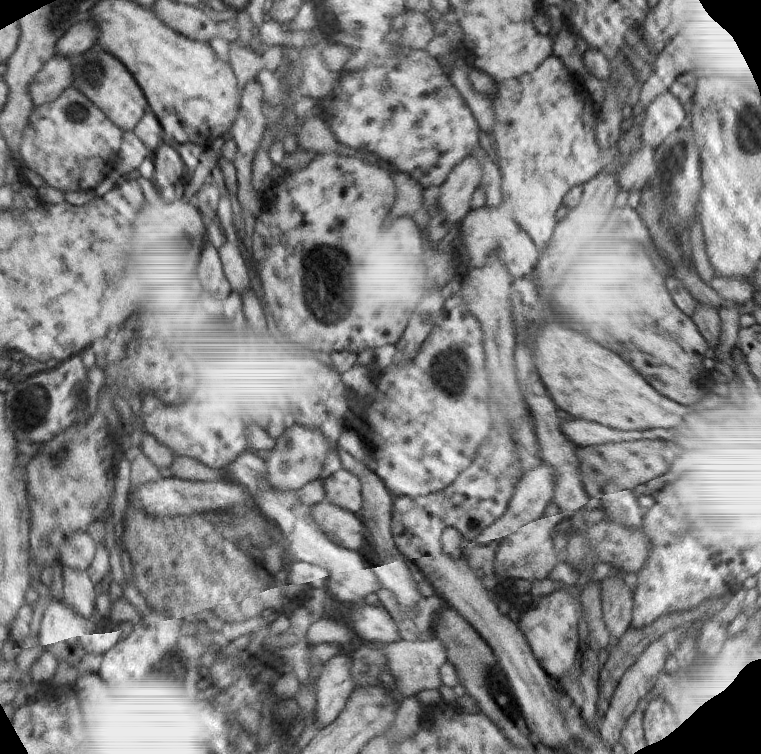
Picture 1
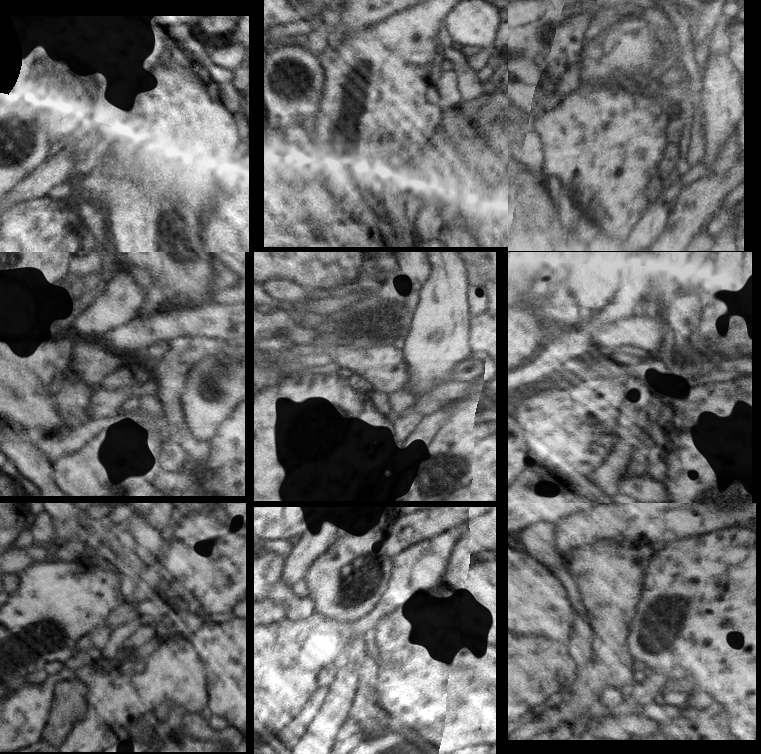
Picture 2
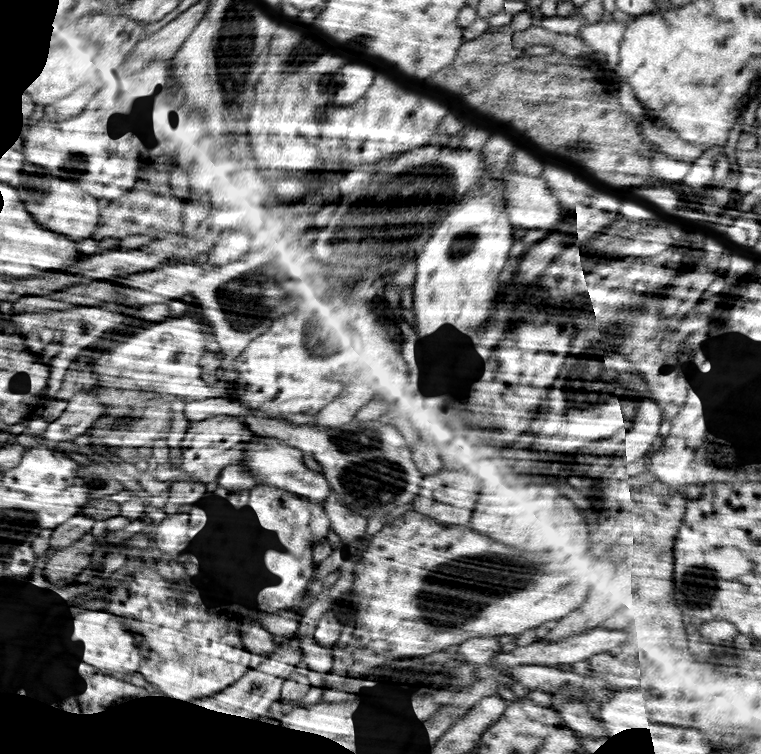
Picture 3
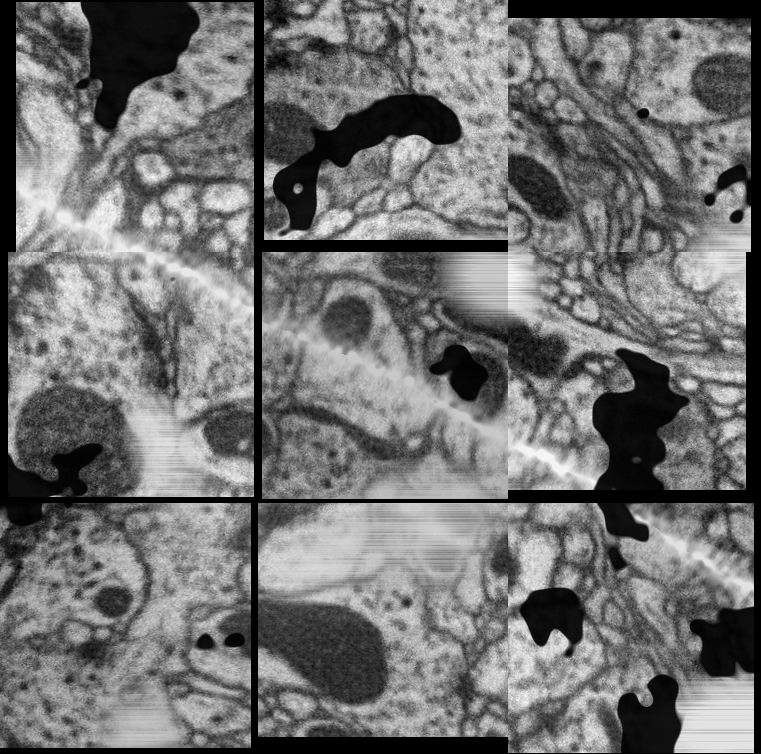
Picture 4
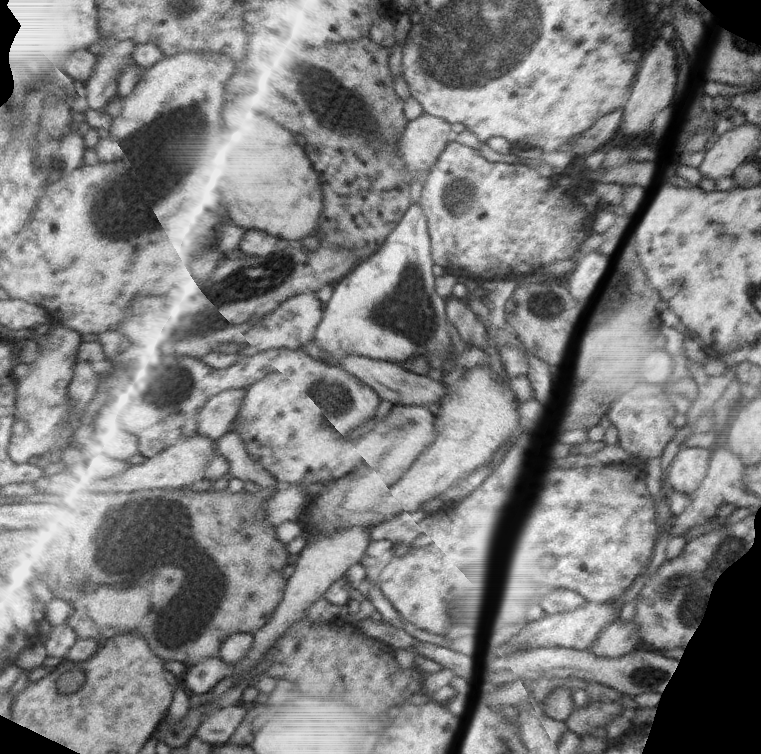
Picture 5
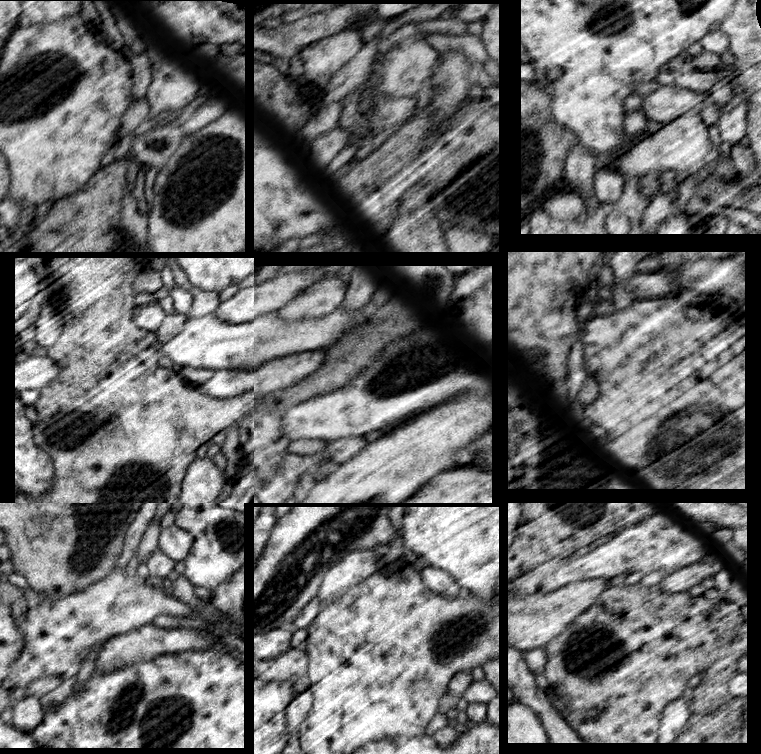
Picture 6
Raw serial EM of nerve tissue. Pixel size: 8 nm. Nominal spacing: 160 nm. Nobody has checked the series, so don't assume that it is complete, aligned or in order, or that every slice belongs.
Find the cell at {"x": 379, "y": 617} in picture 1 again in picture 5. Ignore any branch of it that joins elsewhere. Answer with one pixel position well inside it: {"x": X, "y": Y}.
{"x": 591, "y": 265}

